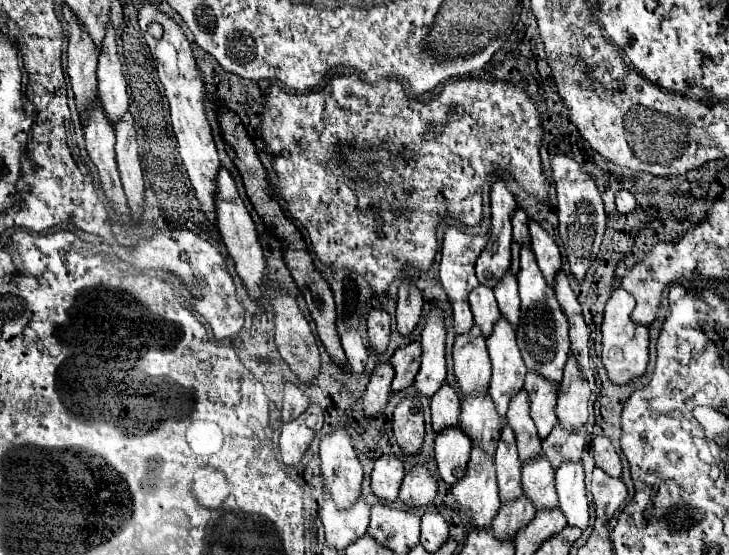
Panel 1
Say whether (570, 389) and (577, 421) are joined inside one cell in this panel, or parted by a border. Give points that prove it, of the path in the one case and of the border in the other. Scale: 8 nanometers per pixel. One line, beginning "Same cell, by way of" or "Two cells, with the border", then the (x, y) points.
Same cell, by way of (574, 405)

